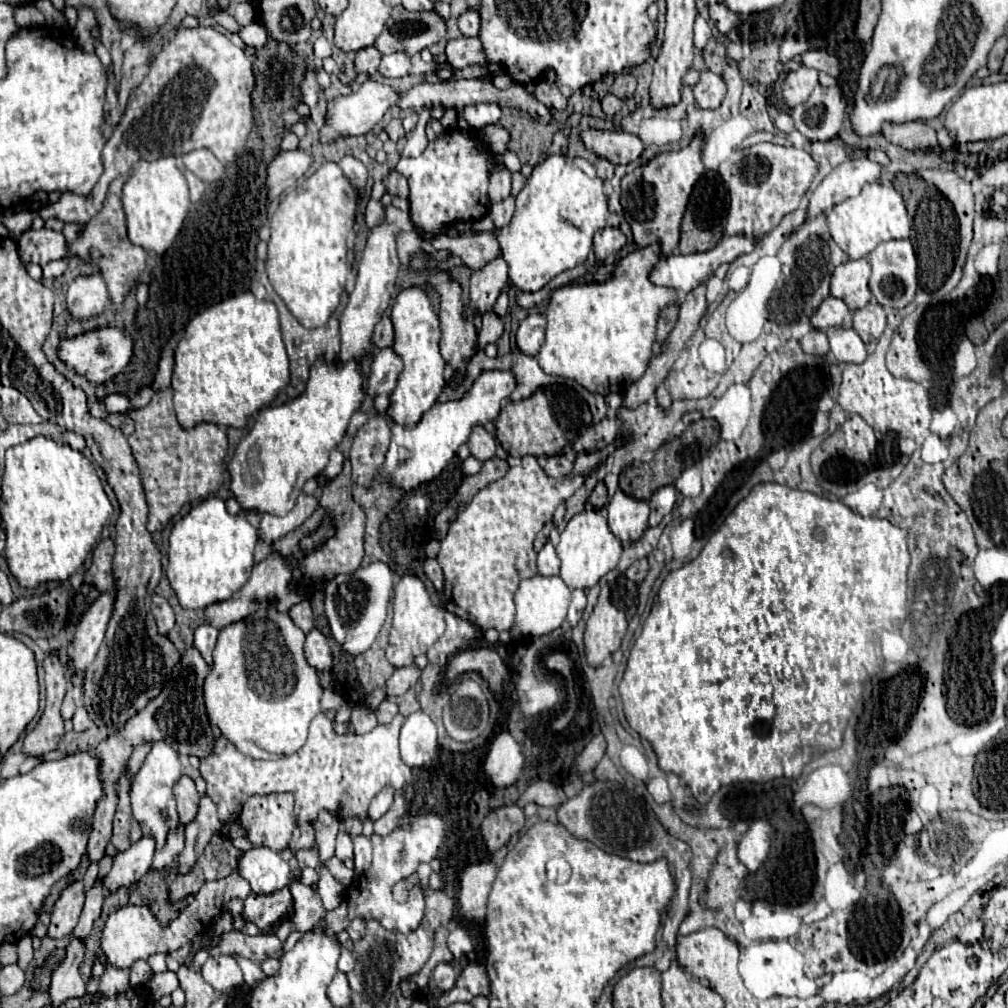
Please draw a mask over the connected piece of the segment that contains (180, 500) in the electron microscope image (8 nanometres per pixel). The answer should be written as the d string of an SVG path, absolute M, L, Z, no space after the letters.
M171 389L157 391L147 407L135 409L129 417L135 421L135 433L129 435L129 445L141 469L141 483L149 505L147 529L155 535L169 525L169 521L181 511L185 503L207 499L221 487L227 455L227 437L225 431L211 423L197 425L191 431L181 429L173 409Z

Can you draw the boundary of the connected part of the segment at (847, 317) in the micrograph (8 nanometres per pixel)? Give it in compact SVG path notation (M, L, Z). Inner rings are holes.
M827 297L819 309L813 313L811 317L811 327L825 331L829 327L843 327L849 329L851 327L851 311L847 309L847 305L835 297Z

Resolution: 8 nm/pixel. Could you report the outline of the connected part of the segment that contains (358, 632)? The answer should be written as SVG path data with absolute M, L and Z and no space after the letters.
M375 561L367 567L359 567L351 575L339 575L327 583L325 615L331 627L331 635L343 647L345 653L357 657L373 645L381 625L385 623L391 591L393 591L393 569L381 561Z

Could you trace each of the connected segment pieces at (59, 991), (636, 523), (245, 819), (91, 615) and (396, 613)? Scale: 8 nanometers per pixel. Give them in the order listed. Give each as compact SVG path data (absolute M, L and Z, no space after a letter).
M71 937L69 945L67 945L67 957L57 967L57 971L53 973L53 979L51 979L49 997L51 997L53 1005L65 1003L65 999L69 999L69 997L87 995L87 985L79 975L79 963L83 961L83 953L85 953L83 939Z
M617 491L611 497L607 513L609 513L609 529L623 545L639 541L647 529L649 505L645 501L635 501L633 497L627 497L623 491Z
M291 793L253 795L243 803L239 823L253 845L265 845L271 851L289 847L295 829L293 797Z
M115 589L101 593L95 599L95 603L89 607L89 611L85 611L85 615L81 617L75 631L75 639L69 643L69 651L67 651L75 671L85 671L95 659L99 645L103 641L103 633L107 631L113 613L115 597L117 597Z
M405 575L395 585L395 599L393 599L393 629L389 635L387 645L387 659L395 667L409 667L413 665L415 657L427 653L427 649L443 635L445 631L445 615L439 605L433 605L425 585L415 575Z

